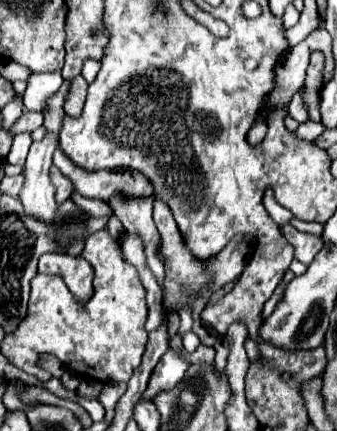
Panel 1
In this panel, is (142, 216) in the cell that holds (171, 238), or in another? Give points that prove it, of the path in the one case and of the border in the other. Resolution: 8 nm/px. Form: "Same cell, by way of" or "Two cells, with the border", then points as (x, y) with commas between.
Two cells, with the border (155, 198), (155, 202), (153, 205), (153, 219), (156, 228), (160, 233), (161, 247)

